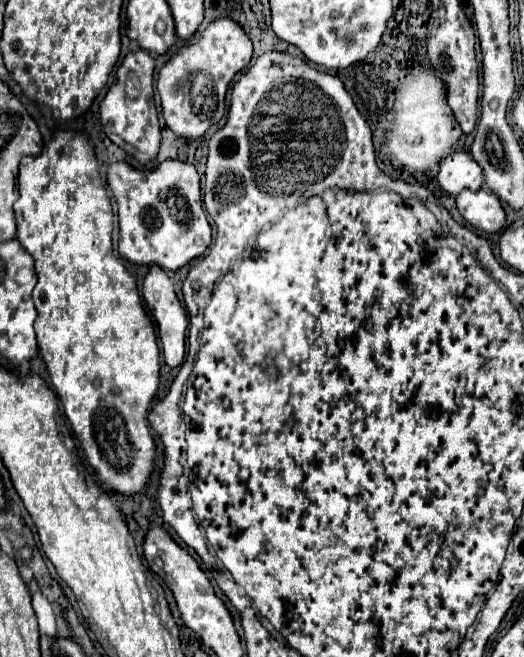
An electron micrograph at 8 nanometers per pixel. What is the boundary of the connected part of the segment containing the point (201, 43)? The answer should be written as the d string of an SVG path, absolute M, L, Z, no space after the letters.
M218 18L210 22L206 30L196 40L192 40L192 44L180 46L176 54L172 54L172 58L160 68L158 80L156 80L156 88L158 88L160 104L162 104L162 116L168 128L172 128L176 136L194 140L194 138L200 138L212 124L218 124L220 118L224 116L226 90L234 74L240 72L244 66L248 66L250 58L252 58L252 42L248 34L242 30L242 26L234 22L232 18Z

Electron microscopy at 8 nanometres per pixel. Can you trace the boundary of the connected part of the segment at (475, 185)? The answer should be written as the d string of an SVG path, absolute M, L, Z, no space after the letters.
M454 152L442 162L438 182L446 192L456 196L464 188L480 190L484 182L484 172L468 152Z

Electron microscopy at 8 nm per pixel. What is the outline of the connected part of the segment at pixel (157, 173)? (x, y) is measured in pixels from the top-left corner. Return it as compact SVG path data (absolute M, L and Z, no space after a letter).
M164 160L152 170L114 162L106 172L108 186L118 204L118 252L134 264L158 264L178 270L206 252L212 230L200 202L200 178L192 164Z

